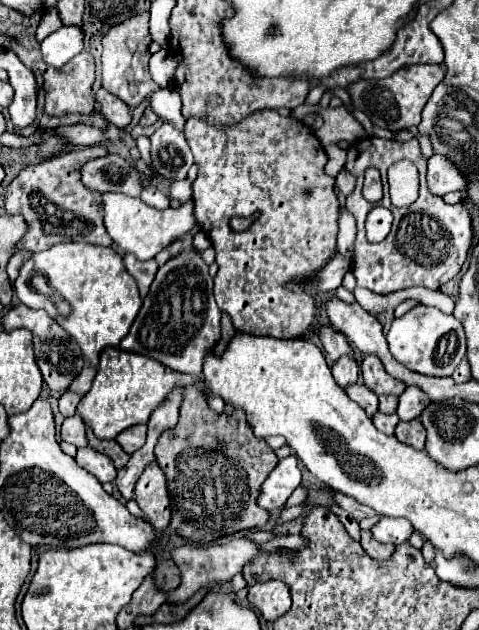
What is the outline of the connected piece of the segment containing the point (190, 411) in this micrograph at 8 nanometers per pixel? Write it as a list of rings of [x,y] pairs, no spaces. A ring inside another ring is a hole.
[[[187,387],[179,423],[173,431],[161,435],[155,455],[167,477],[171,499],[169,529],[173,535],[193,545],[211,545],[239,531],[263,527],[269,521],[269,511],[257,505],[257,497],[279,459],[265,439],[257,439],[249,431],[241,411],[217,415],[209,409],[207,399],[197,387]],[[231,497],[235,501],[233,505],[229,505]]]

